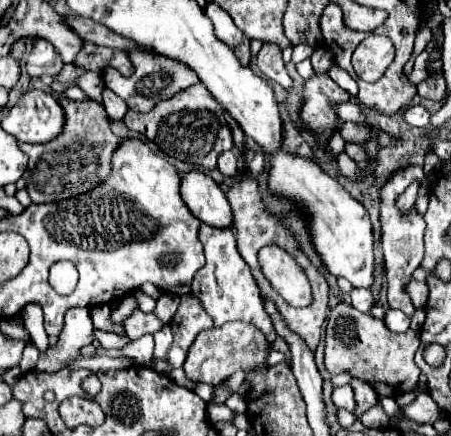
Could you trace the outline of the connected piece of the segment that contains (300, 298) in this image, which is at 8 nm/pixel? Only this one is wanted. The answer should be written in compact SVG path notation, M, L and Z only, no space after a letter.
M270 244L260 250L258 258L264 276L289 305L298 308L310 306L312 300L310 282L292 254L280 246Z

